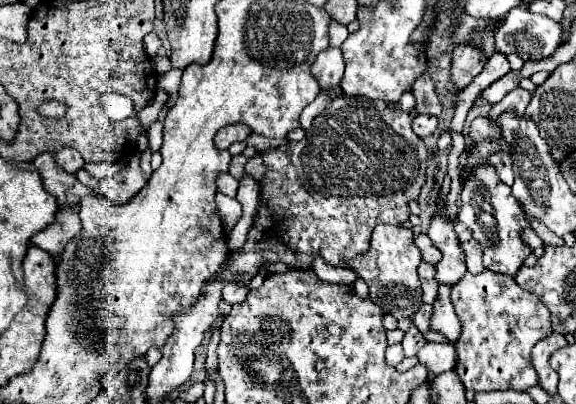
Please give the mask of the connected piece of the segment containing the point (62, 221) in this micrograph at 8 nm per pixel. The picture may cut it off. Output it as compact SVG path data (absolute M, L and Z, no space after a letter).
M79 205L59 207L59 211L55 213L55 223L51 223L49 227L45 227L37 235L33 235L31 243L41 247L43 251L51 253L55 259L59 259L67 241L71 241L79 231L81 231Z

